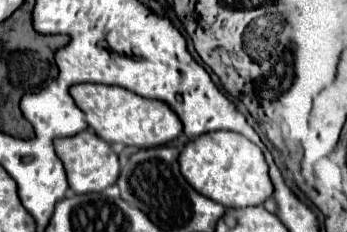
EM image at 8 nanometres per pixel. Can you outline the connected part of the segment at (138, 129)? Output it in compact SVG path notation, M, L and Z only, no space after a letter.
M81 83L70 89L70 95L76 101L76 105L86 113L86 121L90 129L94 129L108 143L122 143L122 145L148 149L148 147L164 145L182 133L182 121L170 109L168 103L140 97L124 87Z

